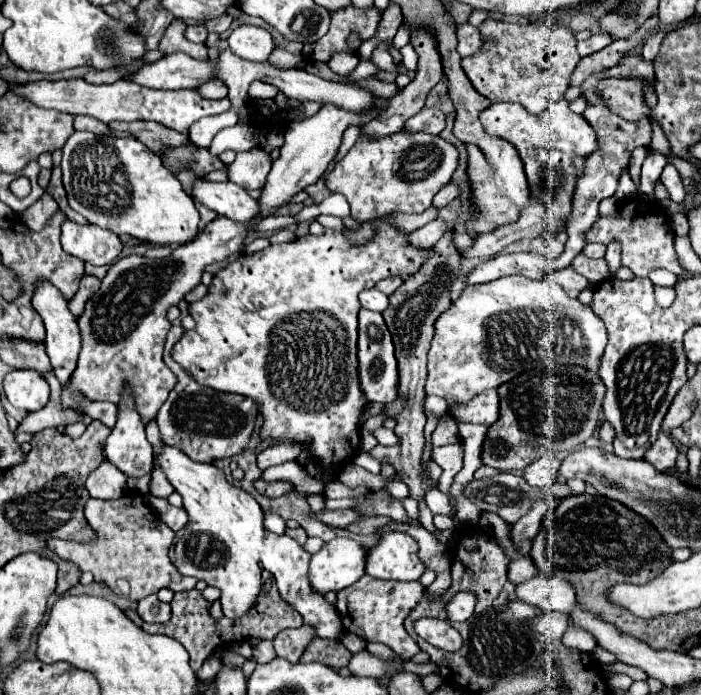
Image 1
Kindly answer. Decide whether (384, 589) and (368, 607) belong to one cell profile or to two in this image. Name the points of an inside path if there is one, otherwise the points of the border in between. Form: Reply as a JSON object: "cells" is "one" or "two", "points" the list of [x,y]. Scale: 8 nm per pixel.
{"cells":"one","points":[[368,603]]}

